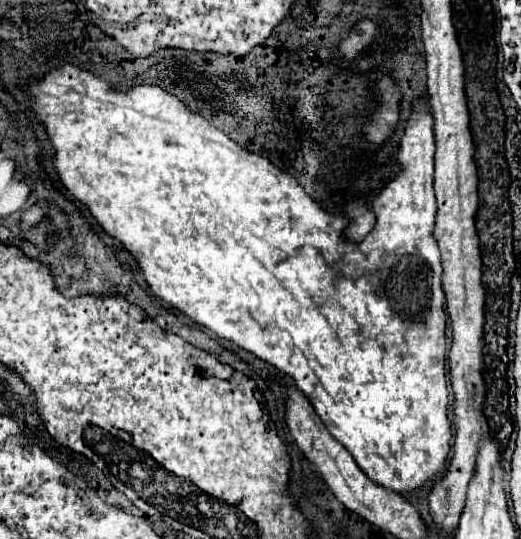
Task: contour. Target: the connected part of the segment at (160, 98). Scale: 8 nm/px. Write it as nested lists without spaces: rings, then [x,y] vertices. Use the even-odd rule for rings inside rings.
[[[62,66],[52,70],[42,80],[30,82],[28,92],[34,98],[34,110],[38,118],[46,124],[46,132],[56,148],[56,170],[62,184],[72,192],[74,198],[84,202],[92,216],[100,222],[106,234],[118,238],[126,250],[138,260],[144,278],[150,290],[164,302],[176,306],[182,314],[190,316],[198,324],[212,330],[218,338],[230,340],[240,348],[252,352],[256,358],[276,366],[280,372],[288,374],[296,386],[306,394],[316,414],[328,428],[328,432],[338,440],[362,468],[362,472],[376,484],[406,492],[414,490],[432,476],[436,476],[450,452],[450,422],[448,422],[448,386],[446,386],[445,364],[447,358],[446,313],[444,310],[445,294],[440,284],[442,264],[440,250],[434,238],[434,216],[436,216],[436,198],[434,198],[434,130],[428,102],[416,104],[412,120],[408,120],[406,134],[400,144],[398,162],[402,164],[400,174],[380,192],[380,196],[370,204],[376,224],[362,242],[352,242],[344,236],[350,220],[344,216],[332,216],[314,202],[294,176],[274,166],[262,154],[250,152],[230,140],[224,132],[208,124],[200,114],[190,112],[176,96],[164,92],[158,86],[136,86],[130,92],[120,92],[110,88],[100,76],[78,70],[74,66]]]

